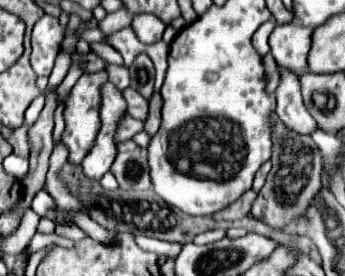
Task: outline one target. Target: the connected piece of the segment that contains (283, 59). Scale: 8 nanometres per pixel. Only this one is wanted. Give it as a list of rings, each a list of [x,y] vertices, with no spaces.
[[[296,21],[276,25],[276,29],[270,35],[272,57],[278,61],[278,65],[292,69],[296,73],[304,73],[306,55],[310,51],[310,35],[312,29]]]

